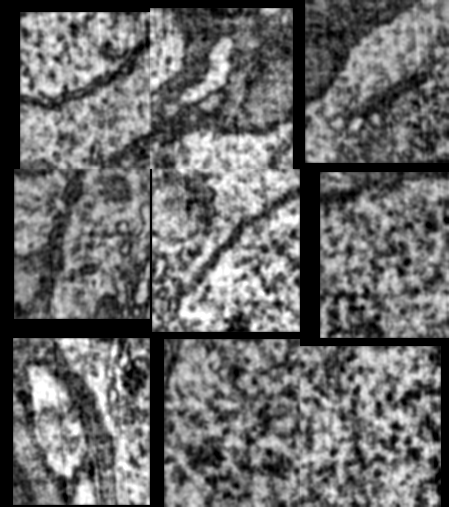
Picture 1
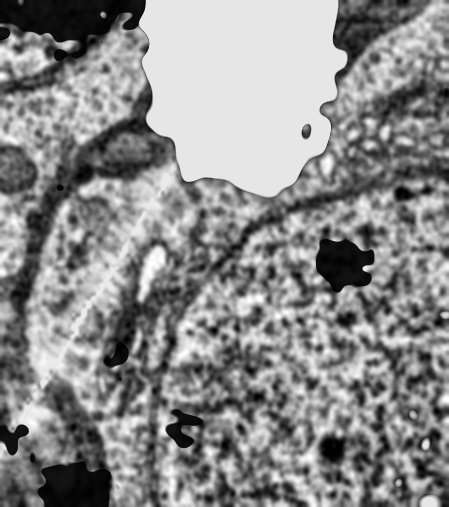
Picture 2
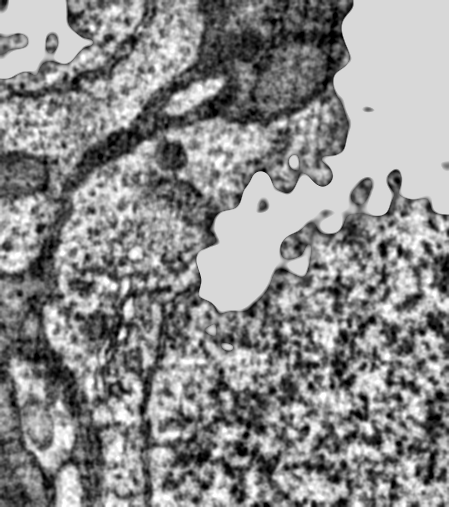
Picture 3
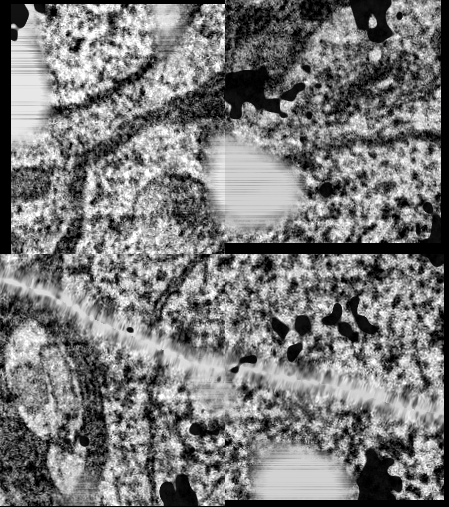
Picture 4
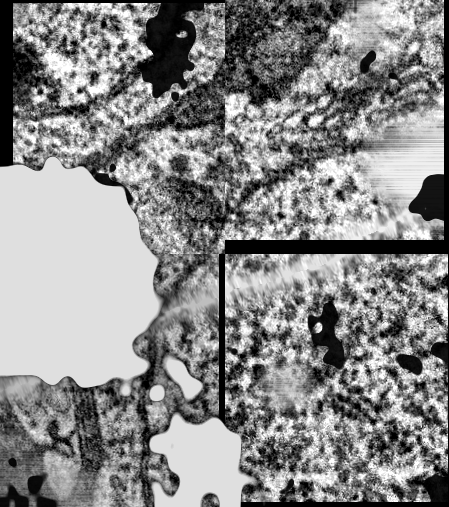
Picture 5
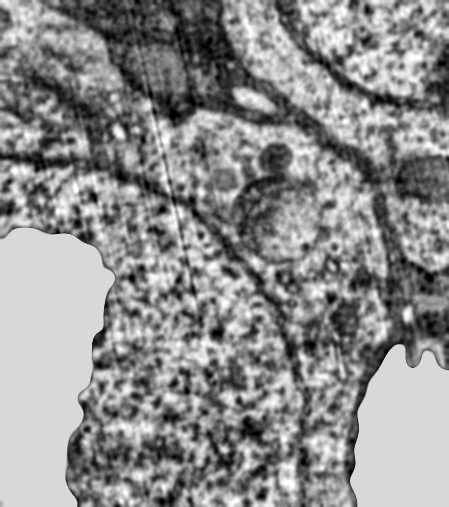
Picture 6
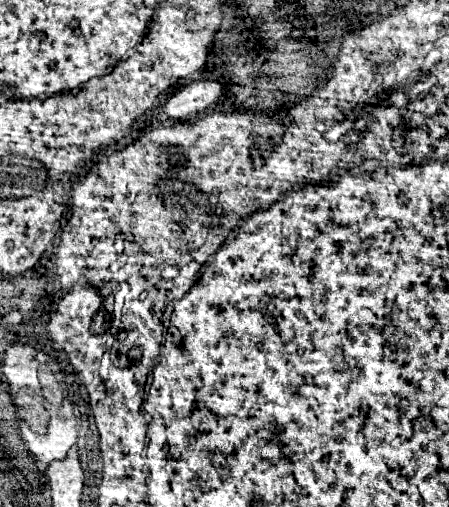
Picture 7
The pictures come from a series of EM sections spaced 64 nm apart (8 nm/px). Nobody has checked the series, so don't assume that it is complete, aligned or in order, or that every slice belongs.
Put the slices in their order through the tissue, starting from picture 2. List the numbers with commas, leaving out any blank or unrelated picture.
2, 1, 3, 7, 6, 5, 4

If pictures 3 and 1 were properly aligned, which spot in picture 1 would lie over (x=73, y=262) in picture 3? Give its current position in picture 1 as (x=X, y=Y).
(x=86, y=243)

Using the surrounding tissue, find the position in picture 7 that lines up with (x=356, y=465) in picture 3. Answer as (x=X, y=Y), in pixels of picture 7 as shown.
(x=356, y=465)

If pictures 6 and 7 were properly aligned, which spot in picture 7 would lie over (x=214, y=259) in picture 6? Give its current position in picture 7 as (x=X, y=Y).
(x=234, y=259)

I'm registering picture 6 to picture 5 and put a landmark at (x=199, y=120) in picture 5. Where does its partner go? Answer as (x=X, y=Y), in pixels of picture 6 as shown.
(x=255, y=115)

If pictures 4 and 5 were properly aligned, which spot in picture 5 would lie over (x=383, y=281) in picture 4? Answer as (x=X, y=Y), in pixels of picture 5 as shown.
(x=400, y=283)

